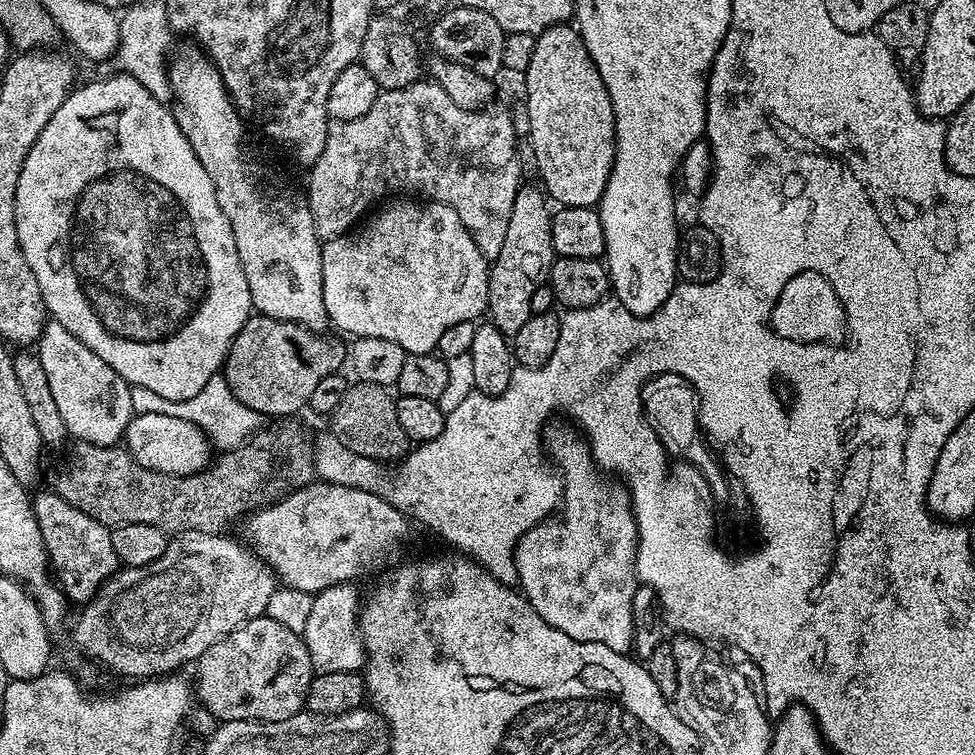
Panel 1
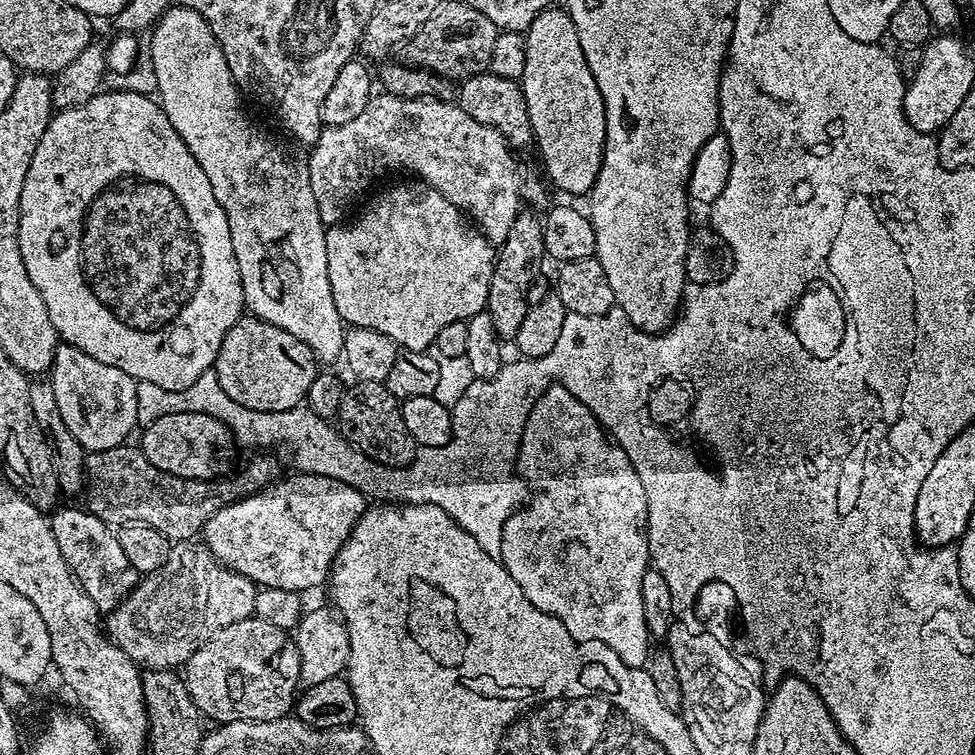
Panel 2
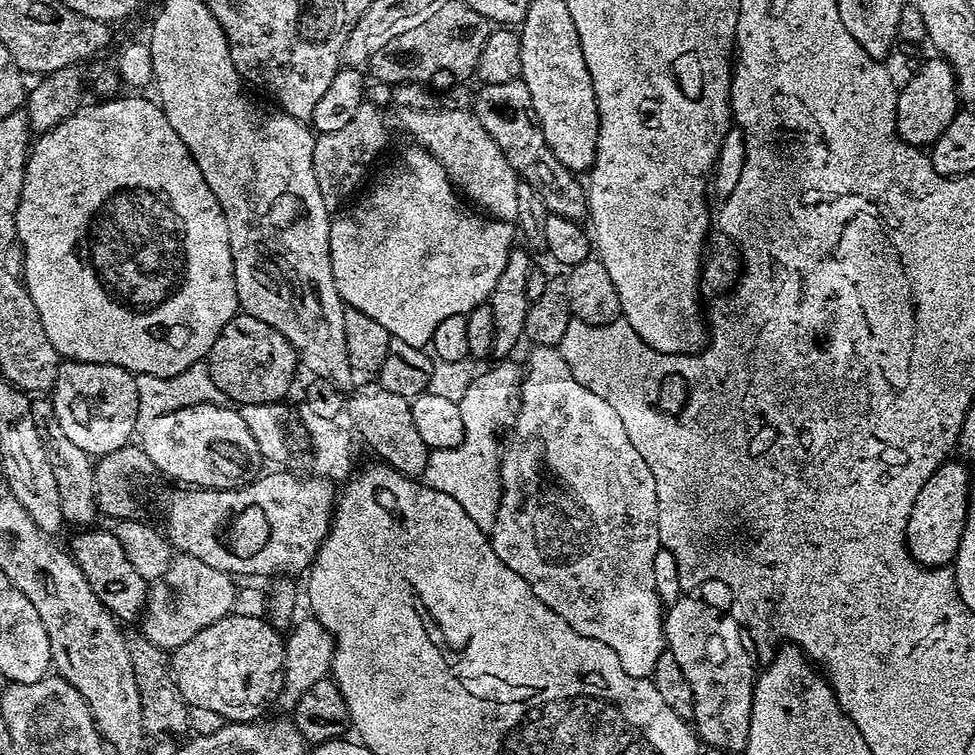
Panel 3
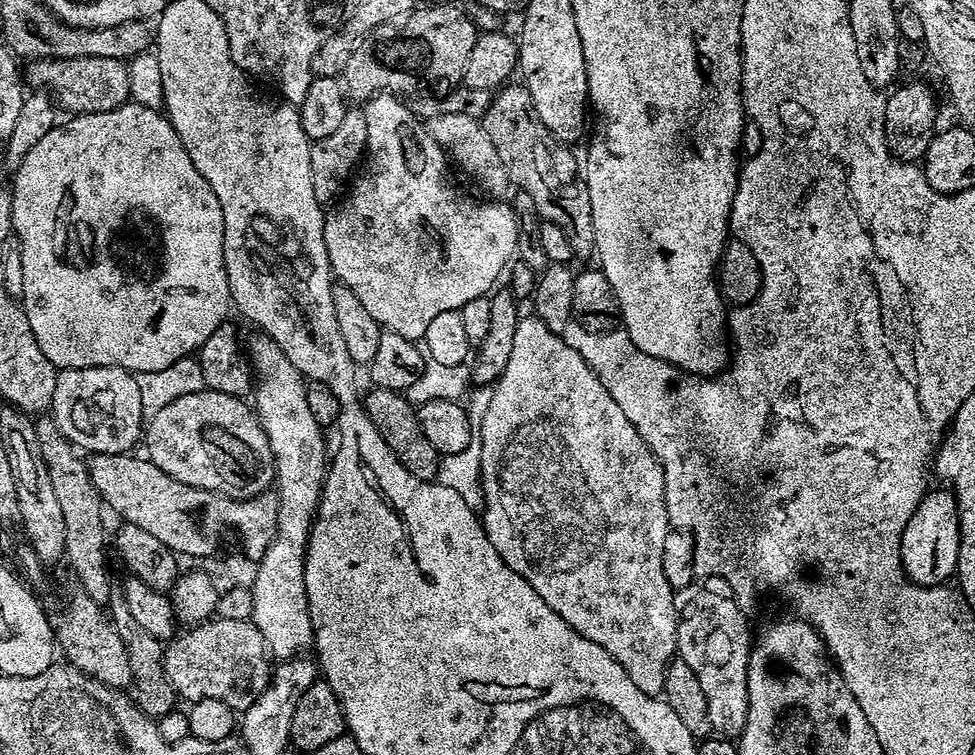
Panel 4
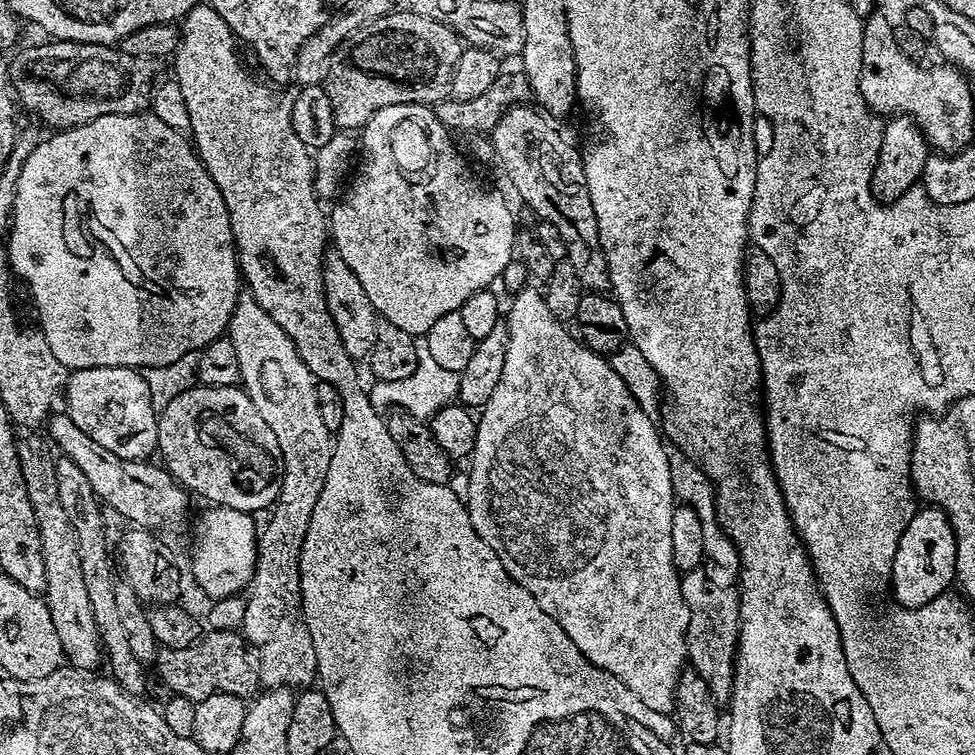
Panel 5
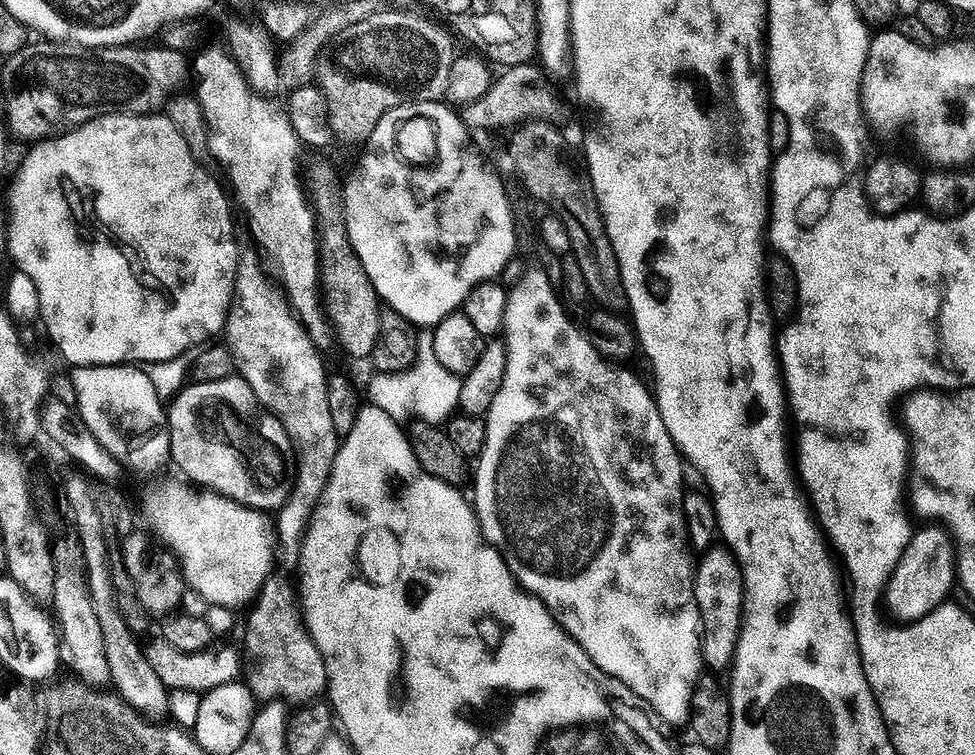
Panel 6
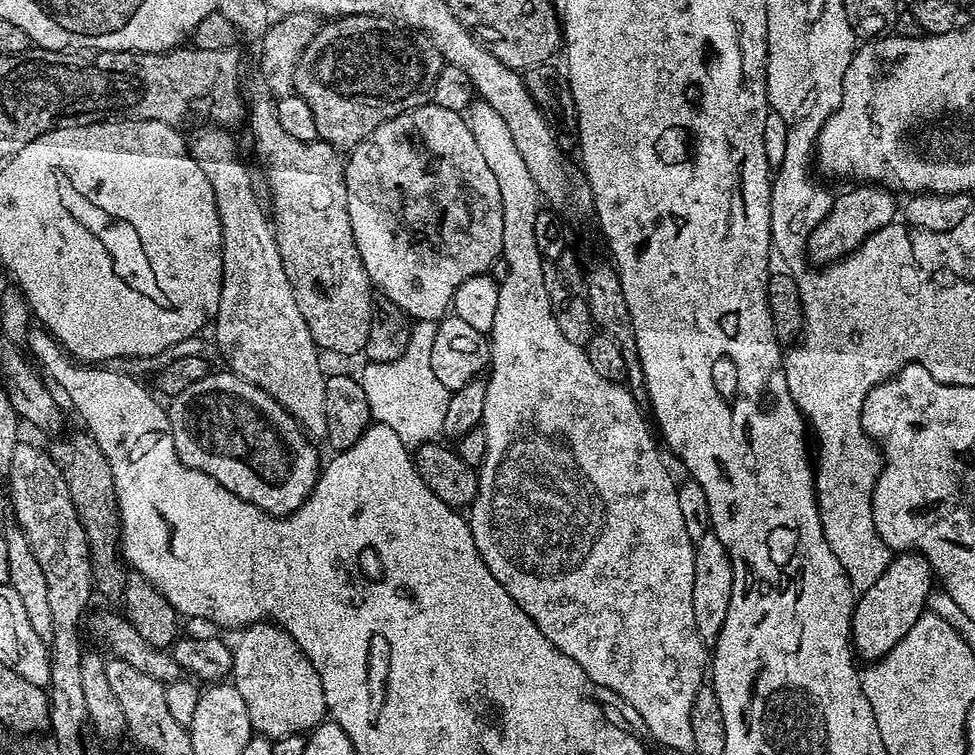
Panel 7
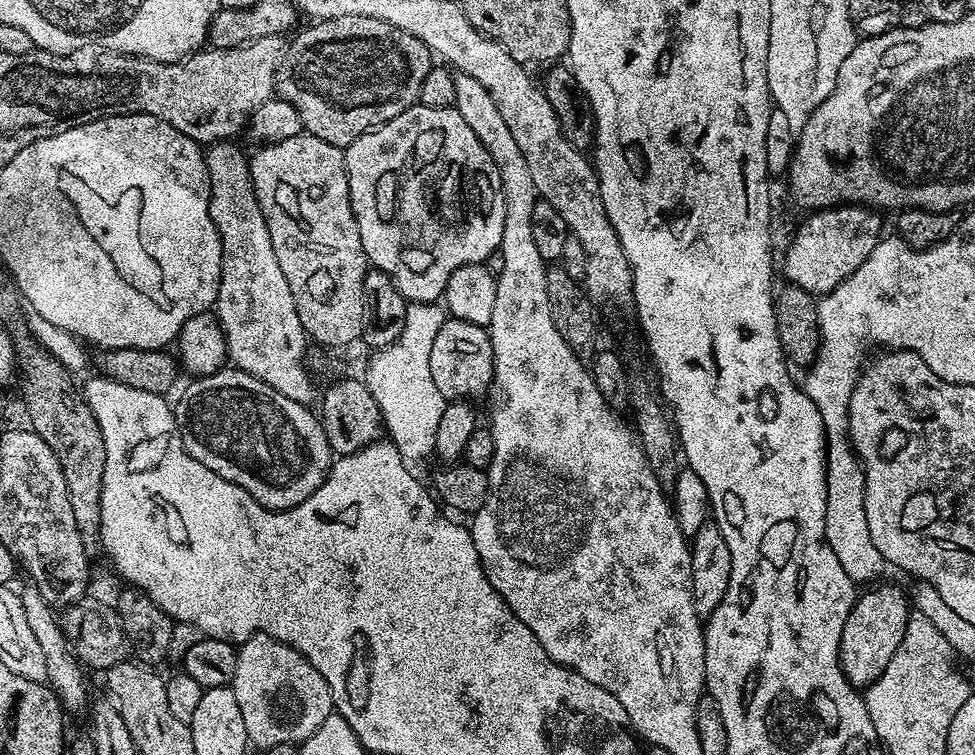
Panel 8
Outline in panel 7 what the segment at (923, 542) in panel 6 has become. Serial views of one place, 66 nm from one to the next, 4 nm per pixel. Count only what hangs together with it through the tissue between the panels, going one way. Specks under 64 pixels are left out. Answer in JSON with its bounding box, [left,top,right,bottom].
[852,552,934,662]

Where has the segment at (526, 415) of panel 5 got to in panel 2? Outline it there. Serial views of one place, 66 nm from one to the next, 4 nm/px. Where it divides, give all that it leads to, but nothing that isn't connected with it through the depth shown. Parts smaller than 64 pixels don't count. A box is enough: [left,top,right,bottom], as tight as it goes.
[498,386,650,668]

